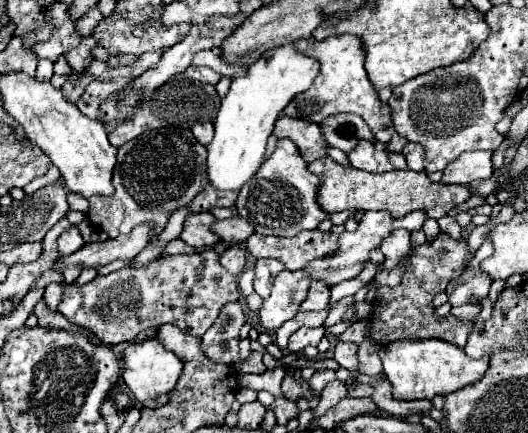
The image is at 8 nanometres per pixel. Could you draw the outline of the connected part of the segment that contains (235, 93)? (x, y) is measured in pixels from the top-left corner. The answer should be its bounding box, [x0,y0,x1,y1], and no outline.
[206,43,320,191]

